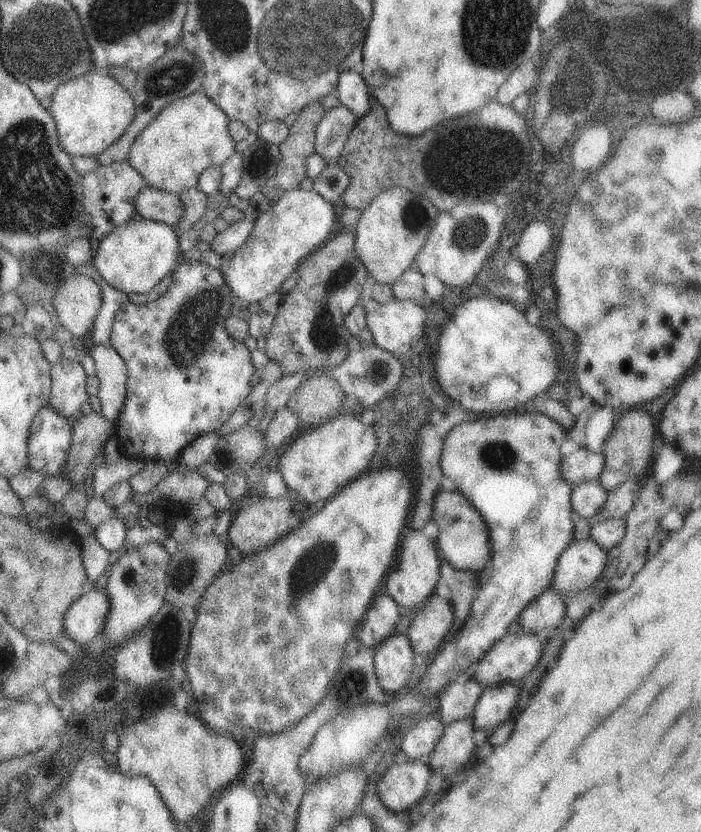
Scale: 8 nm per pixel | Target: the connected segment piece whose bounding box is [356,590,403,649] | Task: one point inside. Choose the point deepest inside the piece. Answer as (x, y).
(379, 620)

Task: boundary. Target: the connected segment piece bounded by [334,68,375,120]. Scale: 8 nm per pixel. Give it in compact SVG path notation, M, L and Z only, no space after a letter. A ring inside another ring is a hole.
M352 68L340 73L336 85L334 93L338 100L346 108L352 109L358 120L372 110L375 105L374 98L358 69Z

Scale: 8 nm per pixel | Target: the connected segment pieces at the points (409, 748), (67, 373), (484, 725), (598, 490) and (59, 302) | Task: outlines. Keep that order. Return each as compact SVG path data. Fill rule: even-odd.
M436 712L419 720L400 744L400 750L409 762L426 760L434 747L440 742L445 726Z
M60 359L51 366L51 391L48 407L69 420L80 415L80 407L89 400L87 374L79 360Z
M512 683L496 685L483 690L473 712L473 725L476 730L492 732L504 724L518 700L518 690Z
M598 479L574 487L571 494L571 505L576 518L592 519L605 506L607 492Z
M77 273L65 278L53 300L55 321L77 339L82 339L93 328L94 318L103 303L102 297L102 289L91 276Z

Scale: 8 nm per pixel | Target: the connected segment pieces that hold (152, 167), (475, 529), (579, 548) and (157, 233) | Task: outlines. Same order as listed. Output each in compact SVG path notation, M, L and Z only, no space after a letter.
M203 90L177 98L138 134L126 161L143 176L149 187L180 195L197 186L206 168L221 167L235 153L235 140L228 130L230 121Z
M442 488L436 494L432 517L438 526L436 544L443 558L455 569L474 571L480 576L489 558L488 548L486 547L489 532L473 504L457 489L445 491Z
M590 539L573 541L556 561L555 573L548 589L560 592L566 600L571 599L576 593L591 587L598 580L605 569L607 554L603 548Z
M128 219L124 224L113 228L101 241L94 254L92 264L99 272L99 278L105 280L106 283L113 286L120 292L130 294L145 295L148 294L156 284L158 284L164 276L173 272L178 265L182 256L178 252L179 236L175 233L174 228L166 223L141 219Z

